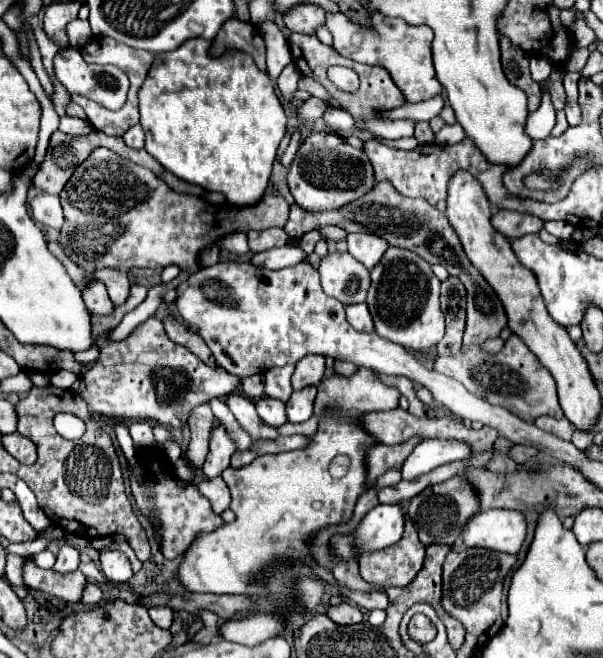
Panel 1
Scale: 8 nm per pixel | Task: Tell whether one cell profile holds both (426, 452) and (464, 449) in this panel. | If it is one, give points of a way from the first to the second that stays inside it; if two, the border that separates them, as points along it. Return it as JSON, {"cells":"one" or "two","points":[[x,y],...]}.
{"cells":"one","points":[[445,455]]}

